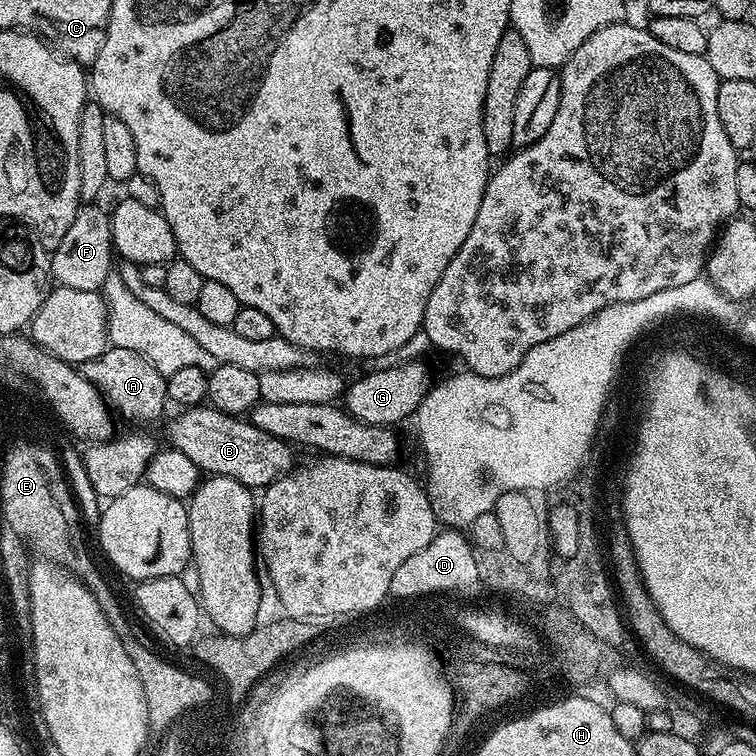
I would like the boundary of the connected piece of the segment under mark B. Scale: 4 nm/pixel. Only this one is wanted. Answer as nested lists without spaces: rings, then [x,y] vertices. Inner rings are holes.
[[[211,406],[186,408],[179,414],[181,416],[168,428],[167,443],[177,448],[182,454],[186,454],[186,458],[190,458],[190,462],[194,462],[194,466],[198,466],[201,473],[208,476],[234,478],[234,482],[242,482],[242,486],[253,490],[263,490],[275,482],[279,476],[285,476],[292,471],[294,467],[293,445],[274,438],[274,434],[266,434],[266,430],[258,430],[258,426],[254,426],[251,419],[231,416]]]

